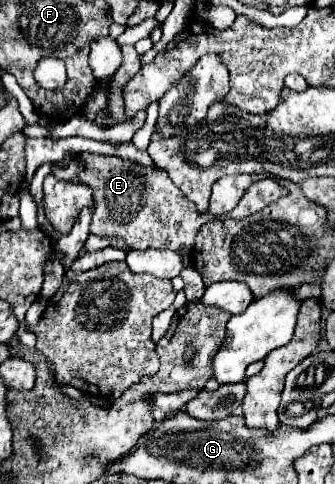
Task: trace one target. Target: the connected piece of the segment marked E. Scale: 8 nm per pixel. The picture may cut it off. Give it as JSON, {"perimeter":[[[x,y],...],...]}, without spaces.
{"perimeter":[[[82,153],[80,161],[80,183],[92,187],[96,213],[90,225],[90,233],[98,237],[118,237],[128,249],[180,249],[194,247],[196,231],[212,221],[212,215],[198,213],[196,205],[188,201],[180,189],[168,179],[168,175],[156,167],[140,167],[134,161]]]}

